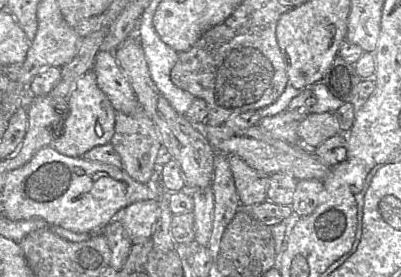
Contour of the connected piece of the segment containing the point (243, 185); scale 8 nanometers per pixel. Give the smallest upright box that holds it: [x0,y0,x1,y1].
[228,156,270,206]

